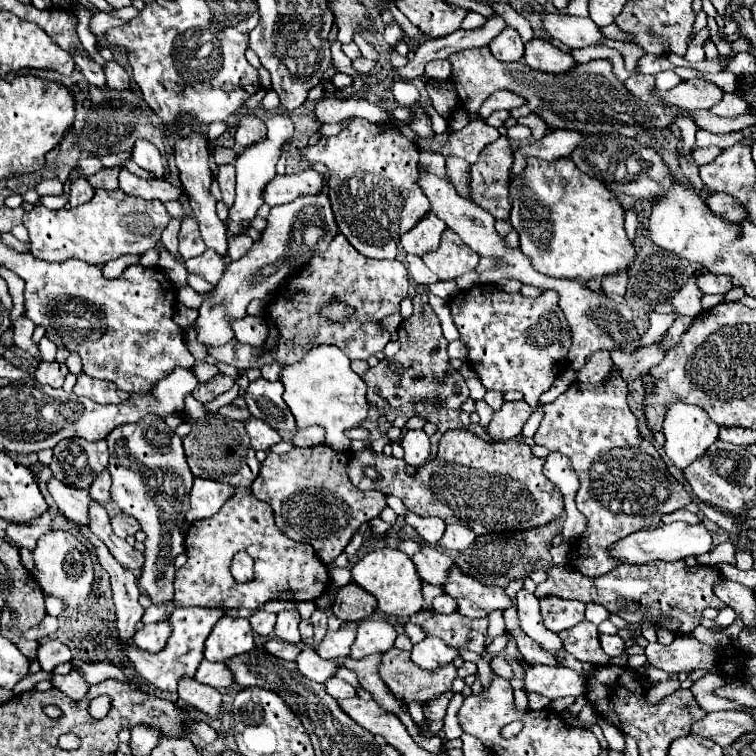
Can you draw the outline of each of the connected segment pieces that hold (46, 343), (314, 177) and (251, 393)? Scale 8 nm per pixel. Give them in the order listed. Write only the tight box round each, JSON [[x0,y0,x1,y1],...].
[[38,337,56,361],[264,169,328,207],[244,377,296,431]]

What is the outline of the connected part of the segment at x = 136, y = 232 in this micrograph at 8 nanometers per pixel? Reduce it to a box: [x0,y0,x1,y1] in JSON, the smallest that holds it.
[22,189,170,265]

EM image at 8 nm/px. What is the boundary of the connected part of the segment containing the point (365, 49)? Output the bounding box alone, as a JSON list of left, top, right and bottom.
[354,34,379,61]

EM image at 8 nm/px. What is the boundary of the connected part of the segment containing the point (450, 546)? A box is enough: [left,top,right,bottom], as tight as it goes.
[440,525,476,551]

